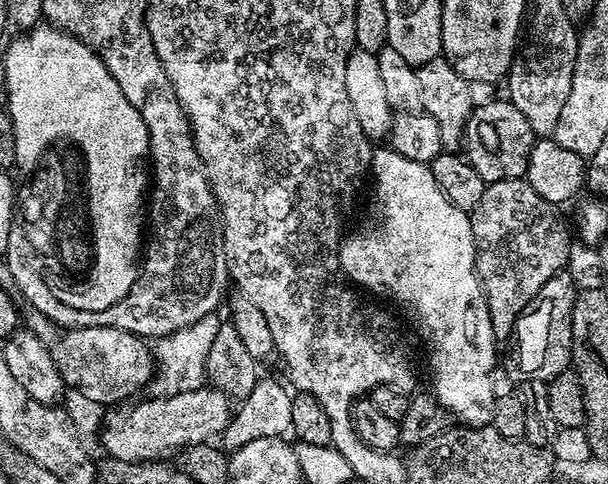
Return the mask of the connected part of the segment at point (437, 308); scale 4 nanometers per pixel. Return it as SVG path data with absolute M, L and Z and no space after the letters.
M376 148L372 151L370 178L376 181L372 186L372 203L369 204L368 215L361 220L360 227L357 230L349 229L343 235L340 243L340 269L349 283L355 284L365 291L368 289L373 290L376 294L389 294L402 309L409 310L412 313L412 318L416 321L416 330L420 333L421 340L428 345L428 370L432 373L431 393L436 401L448 411L449 415L456 417L457 414L462 421L468 422L464 424L472 428L489 425L492 421L492 408L496 405L498 397L497 391L492 391L492 369L496 366L496 345L498 345L498 339L494 332L492 317L490 316L488 298L484 294L480 277L476 275L476 245L474 244L474 232L472 231L472 219L469 211L462 208L454 208L454 204L450 204L450 200L446 200L442 188L438 188L438 180L434 180L432 167L429 163L419 162L418 160L406 160L406 156L402 156L396 150L391 148L383 149Z

